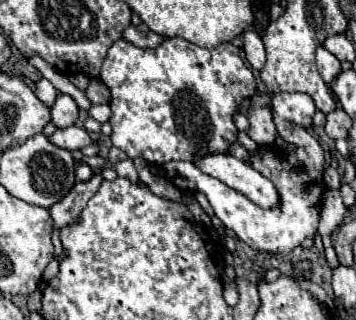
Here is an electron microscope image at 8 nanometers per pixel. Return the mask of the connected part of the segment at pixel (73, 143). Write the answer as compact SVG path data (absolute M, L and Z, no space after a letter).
M69 126L69 128L57 130L49 140L51 140L55 146L65 148L65 150L69 150L69 152L81 150L81 148L85 148L85 146L89 146L89 144L93 142L91 136L87 134L87 130L81 128L81 126Z

